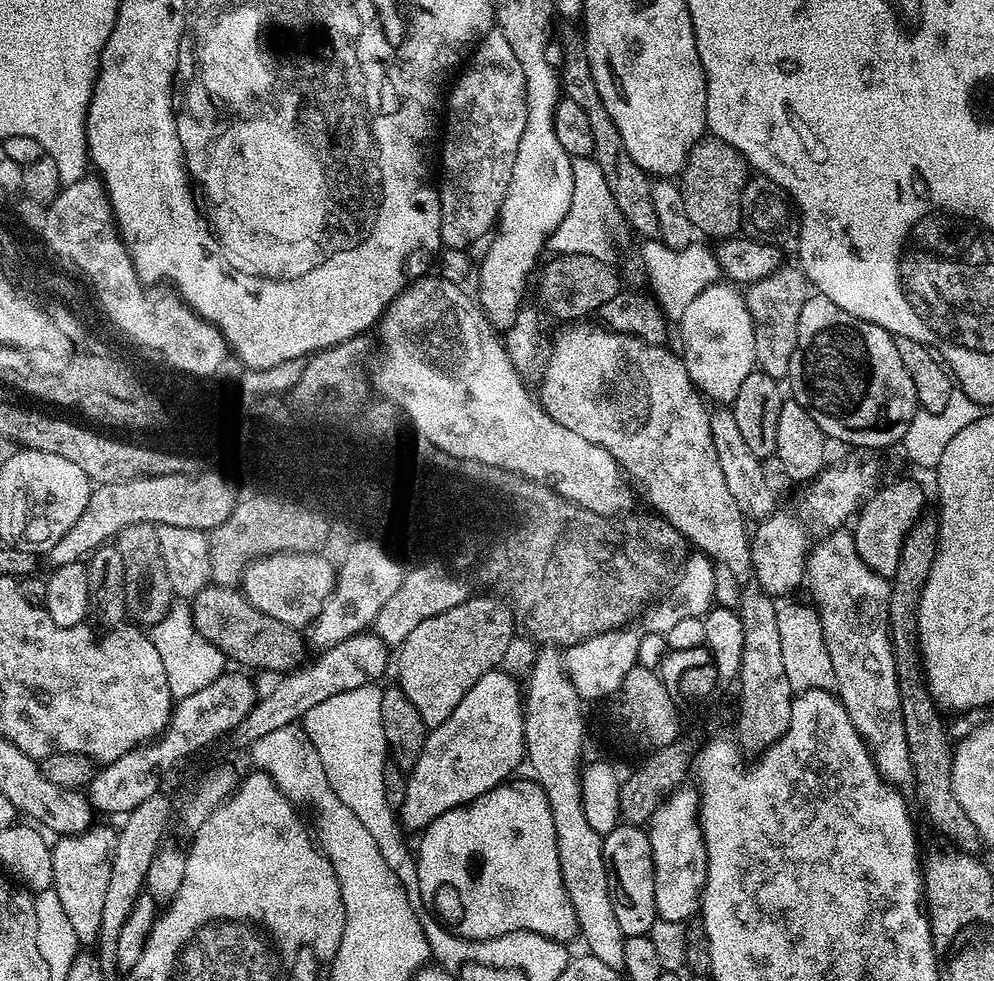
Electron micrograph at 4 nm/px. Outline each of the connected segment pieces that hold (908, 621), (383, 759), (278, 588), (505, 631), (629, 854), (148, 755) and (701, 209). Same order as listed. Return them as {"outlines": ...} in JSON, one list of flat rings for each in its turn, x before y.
{"outlines":[[[922,514,914,522,914,526,906,534,902,542,902,554,898,558,898,570,890,577,892,589,890,590,890,614,888,615,888,629,892,635,892,649,894,650,894,662,896,663,896,677,900,687,900,709,902,710,902,722,906,730,906,742,910,746,910,762,912,763,912,779,914,789,920,798,920,804,928,811,928,816,932,819,932,824,944,836,949,836,951,843,960,850,972,850,978,844,978,837,974,824,962,811,957,798,954,798,954,788,951,785,952,755,953,745,948,745,950,741,946,726,940,722,941,713,938,705,928,693,928,686,924,682,924,674,920,662,920,650,916,643,916,611,920,605,920,595,922,586,930,574,930,566,936,557,936,543,938,542,938,530,940,521,935,515]],[[368,683,360,689,334,694,304,715,302,727,310,742,314,742,318,758,322,758,322,770,326,770,330,790,334,790,334,794,342,798,342,806,350,806,358,822,370,830,374,842,378,842,378,850,382,850,386,866,394,870,398,882,402,882,406,890,406,898,410,898,410,906,414,906,414,910,420,914,425,911,425,906,418,890,416,858,411,851,408,853,408,844,403,836,405,833,394,815,394,809,387,805,383,790,383,770,390,763,390,749,382,726,384,693,376,687,375,683]],[[276,552,254,560,244,572,242,591,244,597,262,614,286,622,297,630,307,629,327,603,336,586,337,569,326,557,315,552]],[[473,595,466,602,438,614,434,618,426,618,426,622,421,622,414,631,410,633,410,638,406,638,404,644,399,645,398,652,400,657,395,657,394,670,400,675,398,686,403,689,404,693,418,710,418,714,428,725,429,729,436,728,466,698,470,686,482,678,482,674,493,671,504,660,504,655,508,652,508,647,512,644,512,636,517,635,515,618,512,616,511,607,503,599,495,595,488,596]],[[620,822,616,828,602,836,604,842,604,861,608,871,608,889,610,902,614,906,614,914,618,917,618,926,622,926,622,934,629,936,646,936,654,922,658,919,654,906,654,858,650,850,650,838,647,831,639,824]],[[225,671,210,686,202,686,198,694,190,694,186,698,176,700,172,709,172,719,168,727,155,740,141,744,139,748,122,754,114,762,103,765,96,777,88,783,86,795,93,809,100,812,130,813,136,806,152,795,159,793,164,787,164,779,175,764,183,762,187,756,195,754,199,748,208,748,219,736,232,734,235,728,258,701,258,693,252,680,243,671]],[[706,134,690,150,690,154,684,163,684,170,678,177,680,193,682,194,682,206,686,206,686,214,692,225,696,227,697,233,705,232,708,236,723,238,735,236,741,231,742,222,742,190,750,178,750,165,744,156,734,146,730,146,725,140,717,136]]]}

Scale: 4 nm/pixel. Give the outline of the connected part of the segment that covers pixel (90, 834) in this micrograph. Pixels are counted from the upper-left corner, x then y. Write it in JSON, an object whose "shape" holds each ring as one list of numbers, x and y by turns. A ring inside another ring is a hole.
{"shape":[[97,823,84,832,64,834,59,837,52,849,52,888,58,894,58,902,62,902,62,910,66,910,66,919,81,945,97,939,102,926,102,905,106,902,106,886,110,882,110,874,114,867,117,829,107,828]]}

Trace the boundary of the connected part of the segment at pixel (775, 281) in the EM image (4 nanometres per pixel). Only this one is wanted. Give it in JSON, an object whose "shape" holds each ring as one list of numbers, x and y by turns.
{"shape":[[782,266,766,278,747,285,744,292,744,301,754,322,756,363,759,371,770,374,770,378,778,382,783,381,790,370,790,358,794,354,798,338,798,314,802,314,802,306,808,301,809,295,808,277,796,266]]}

